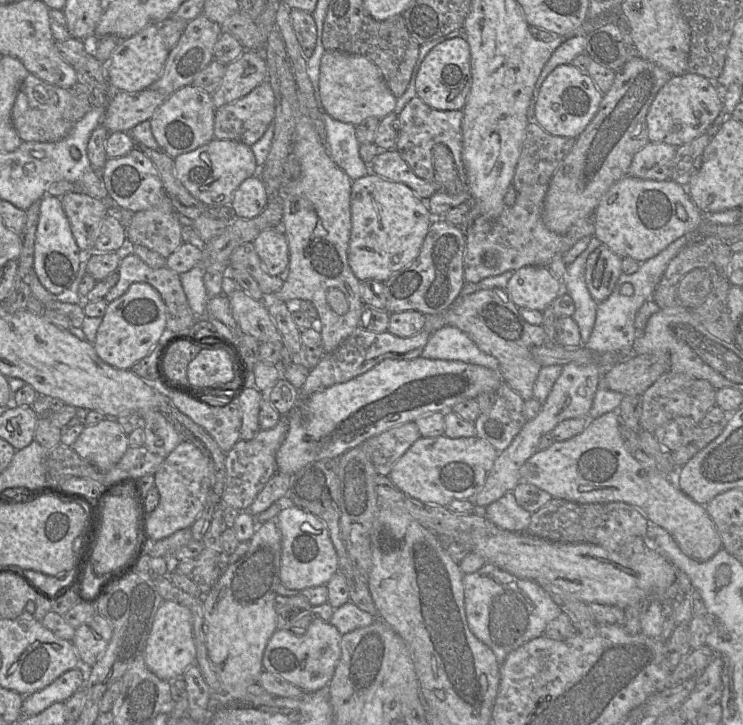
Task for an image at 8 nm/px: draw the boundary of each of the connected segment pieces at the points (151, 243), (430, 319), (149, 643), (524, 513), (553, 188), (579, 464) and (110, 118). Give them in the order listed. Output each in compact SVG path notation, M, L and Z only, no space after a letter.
M153 208L134 213L127 227L127 241L167 259L183 243L181 232L177 211Z
M479 290L460 298L446 311L428 316L423 330L433 333L444 326L453 326L466 333L481 351L498 360L503 381L512 390L524 401L533 398L534 383L542 366L533 358L531 350L535 346L552 343L542 325L532 325L523 319L505 290Z
M163 601L149 632L144 648L144 658L151 672L169 682L183 676L187 668L196 662L193 616L188 608L174 601Z
M513 492L485 507L486 518L497 527L511 532L527 532L531 514L516 502Z
M634 56L617 71L609 91L602 96L597 113L553 176L543 201L542 218L557 234L567 233L577 221L592 215L603 195L624 176L634 155L648 142L646 115L660 88L671 78L666 70Z
M611 411L590 421L576 436L553 442L544 450L538 450L520 468L520 482L533 484L548 492L553 498L576 503L625 502L638 508L650 522L664 528L674 538L680 550L697 561L706 561L721 548L722 541L717 528L704 505L687 496L666 476L654 468L644 466L626 449L620 432L621 420L617 411Z
M153 88L136 92L114 91L103 114L102 124L109 133L130 132L137 124L149 120L154 111L166 100L166 97Z

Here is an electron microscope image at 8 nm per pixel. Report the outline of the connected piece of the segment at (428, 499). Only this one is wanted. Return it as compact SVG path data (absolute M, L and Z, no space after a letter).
M477 436L468 438L420 437L392 466L389 479L406 495L421 502L448 506L453 500L470 500L485 484L499 452L486 440Z

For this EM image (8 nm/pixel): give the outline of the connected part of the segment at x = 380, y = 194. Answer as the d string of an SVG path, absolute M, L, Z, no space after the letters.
M374 173L352 181L350 199L352 227L348 264L361 282L376 280L384 283L417 258L433 216L426 201L407 185Z

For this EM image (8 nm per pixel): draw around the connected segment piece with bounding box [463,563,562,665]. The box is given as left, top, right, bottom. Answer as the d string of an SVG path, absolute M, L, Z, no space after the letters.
M491 563L473 573L464 574L463 586L468 627L478 640L492 650L499 665L510 652L544 635L546 625L562 613L552 596L539 584L517 578Z

